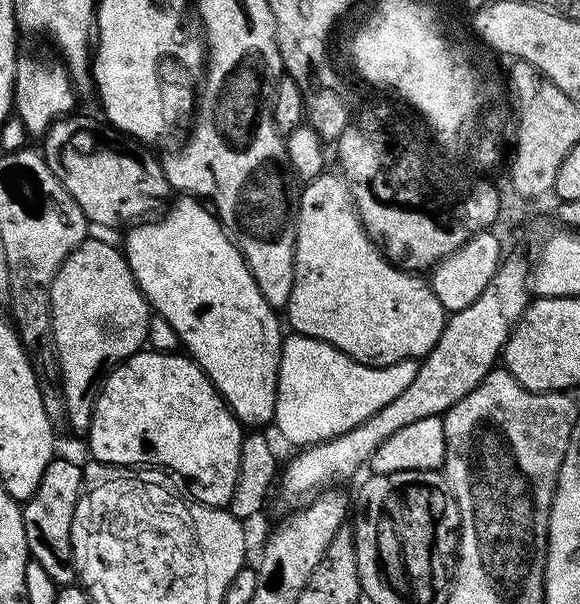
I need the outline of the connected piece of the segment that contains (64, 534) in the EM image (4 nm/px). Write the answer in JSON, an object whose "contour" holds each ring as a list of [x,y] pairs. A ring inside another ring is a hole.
{"contour":[[[60,457],[49,462],[35,495],[24,502],[21,514],[30,558],[43,566],[43,571],[51,575],[57,586],[64,587],[78,580],[77,568],[73,565],[73,518],[83,492],[83,469]]]}

